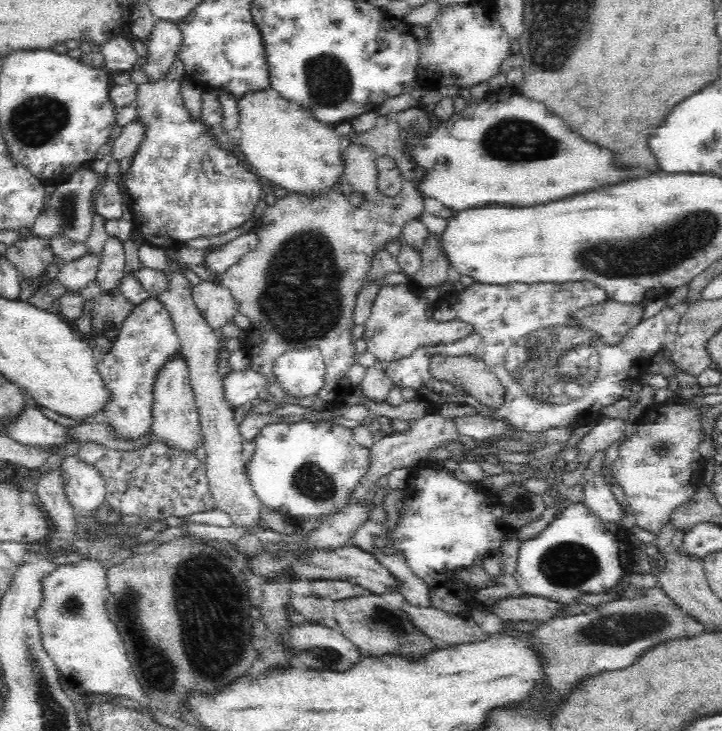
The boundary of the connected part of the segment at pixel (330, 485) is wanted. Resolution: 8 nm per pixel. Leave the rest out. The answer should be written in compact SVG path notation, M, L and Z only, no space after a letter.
M294 422L294 424L267 424L256 434L254 438L254 453L250 458L248 464L245 464L247 471L245 472L257 498L264 507L276 510L286 518L296 518L307 516L320 516L334 514L338 510L342 510L350 498L351 490L355 487L355 484L360 480L360 477L366 472L368 468L368 453L369 449L362 448L356 440L354 440L353 430L346 428L342 424L328 424L328 422Z

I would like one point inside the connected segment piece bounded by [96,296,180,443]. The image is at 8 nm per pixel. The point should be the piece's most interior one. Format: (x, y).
(146, 342)

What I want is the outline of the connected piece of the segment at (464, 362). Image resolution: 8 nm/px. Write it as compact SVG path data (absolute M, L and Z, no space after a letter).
M437 355L432 360L431 372L438 380L448 380L463 388L485 411L495 409L504 401L505 389L480 360Z

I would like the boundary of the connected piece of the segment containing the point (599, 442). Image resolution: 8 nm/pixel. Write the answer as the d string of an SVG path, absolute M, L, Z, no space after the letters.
M604 417L592 421L592 430L579 441L580 462L589 462L594 452L608 448L624 432L622 417Z

